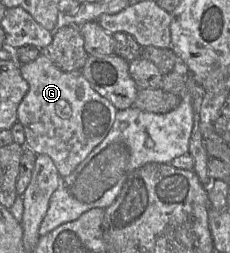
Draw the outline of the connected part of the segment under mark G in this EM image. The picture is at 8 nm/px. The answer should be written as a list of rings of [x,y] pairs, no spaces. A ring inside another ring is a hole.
[[[43,52],[34,61],[21,64],[20,73],[29,85],[28,92],[17,108],[17,121],[24,128],[25,145],[37,155],[48,155],[59,175],[66,177],[105,139],[112,128],[118,109],[91,87],[81,71],[64,72]]]

